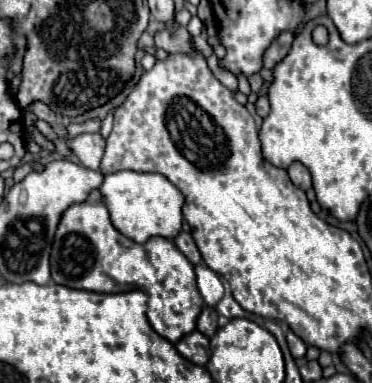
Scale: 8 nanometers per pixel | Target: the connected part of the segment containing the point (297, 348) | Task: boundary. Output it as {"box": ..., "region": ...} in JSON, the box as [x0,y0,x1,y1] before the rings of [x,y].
{"box":[287,331,307,359],"region":[[[287,331],[287,345],[289,345],[289,351],[291,355],[297,359],[297,357],[305,357],[305,351],[307,351],[307,345],[303,343],[301,337],[297,337],[293,331]]]}

